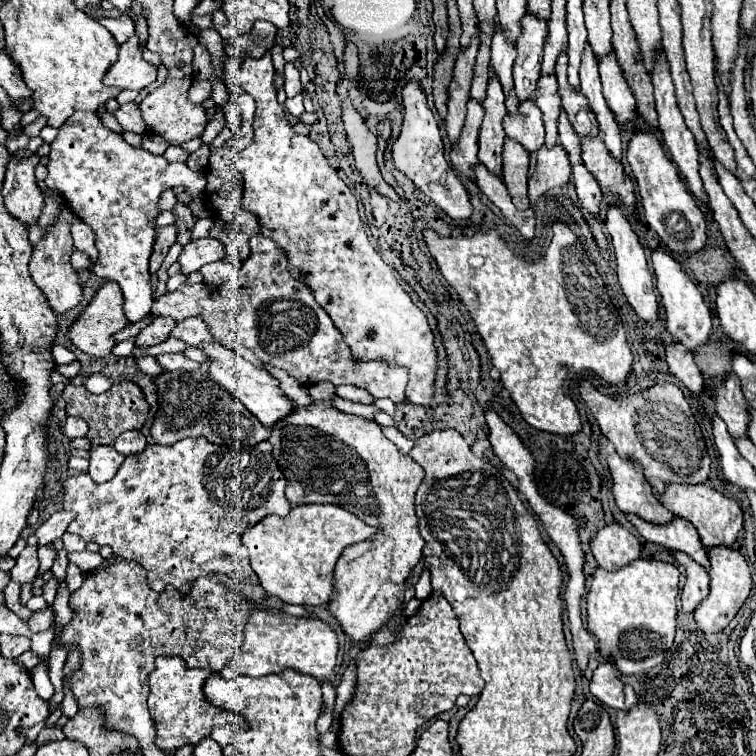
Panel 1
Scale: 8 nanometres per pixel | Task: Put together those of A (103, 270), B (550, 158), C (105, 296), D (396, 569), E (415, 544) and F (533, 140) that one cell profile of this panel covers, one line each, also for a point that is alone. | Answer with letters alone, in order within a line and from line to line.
A
B
C
D E
F

